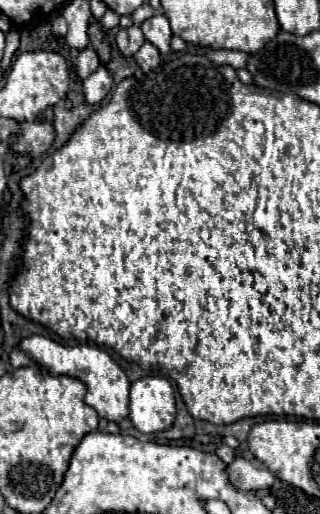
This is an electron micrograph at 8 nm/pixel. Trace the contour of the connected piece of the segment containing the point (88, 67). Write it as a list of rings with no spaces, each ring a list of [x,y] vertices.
[[[87,46],[79,52],[79,56],[77,56],[77,74],[79,74],[79,78],[91,76],[99,66],[101,66],[99,56],[91,46]]]

